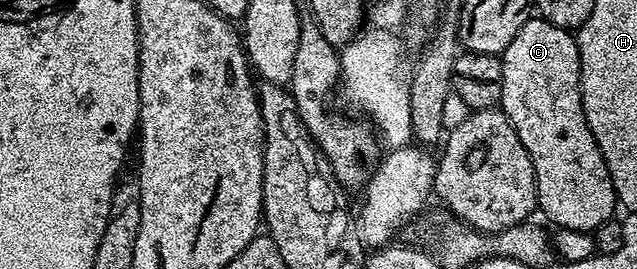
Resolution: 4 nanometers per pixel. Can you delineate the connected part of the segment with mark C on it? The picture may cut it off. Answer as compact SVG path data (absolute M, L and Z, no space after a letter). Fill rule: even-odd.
M542 17L528 18L521 25L517 37L503 50L503 76L501 77L501 109L513 125L521 145L529 153L535 170L537 207L555 222L556 228L568 227L574 231L594 232L608 222L617 208L615 186L609 169L601 157L601 149L585 121L583 98L579 88L581 61L575 35L566 27L553 25Z

